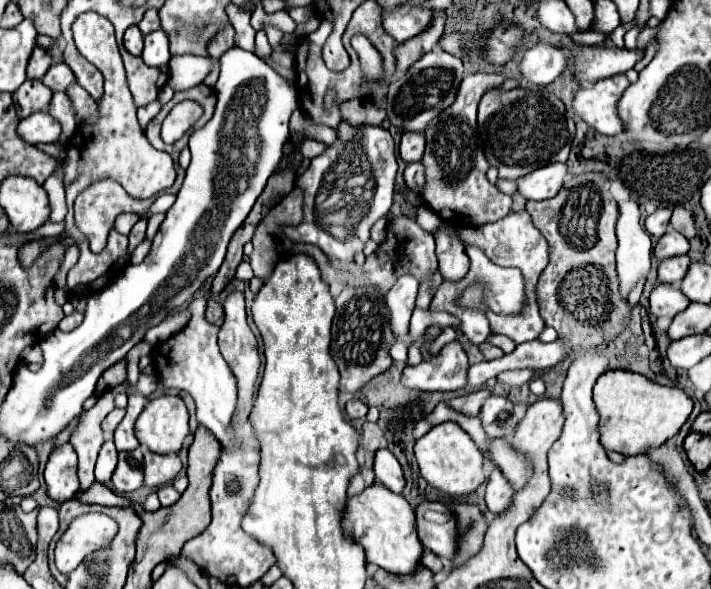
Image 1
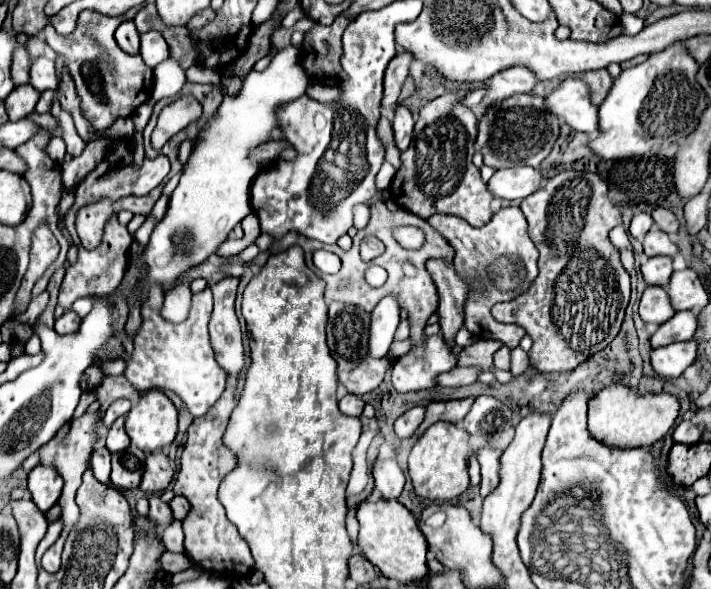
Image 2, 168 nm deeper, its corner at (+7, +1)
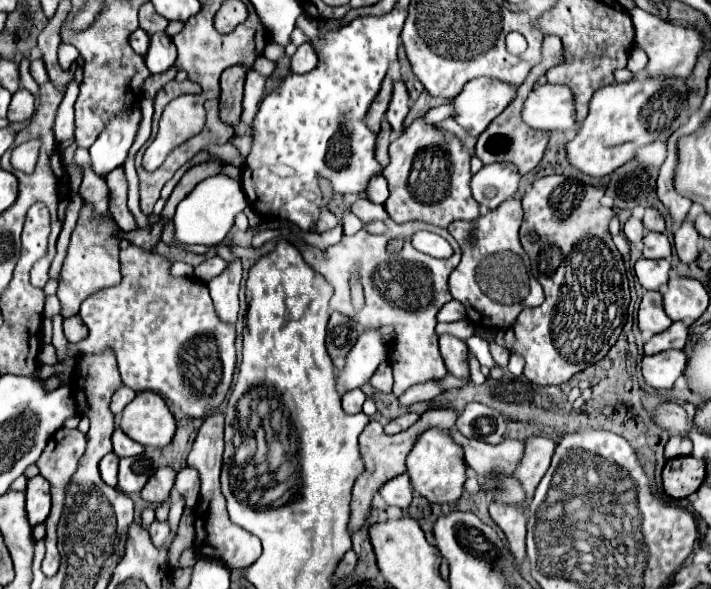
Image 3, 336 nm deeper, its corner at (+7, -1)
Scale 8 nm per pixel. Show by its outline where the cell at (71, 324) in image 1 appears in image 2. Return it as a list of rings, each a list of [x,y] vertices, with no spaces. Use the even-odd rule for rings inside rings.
[[[64,312],[58,320],[56,320],[56,332],[60,334],[70,334],[76,332],[80,326],[80,316],[76,312]]]

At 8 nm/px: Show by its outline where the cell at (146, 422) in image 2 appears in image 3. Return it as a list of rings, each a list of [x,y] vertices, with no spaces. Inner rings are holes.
[[[140,392],[122,410],[120,428],[144,446],[166,446],[172,442],[176,424],[166,402],[156,392]]]

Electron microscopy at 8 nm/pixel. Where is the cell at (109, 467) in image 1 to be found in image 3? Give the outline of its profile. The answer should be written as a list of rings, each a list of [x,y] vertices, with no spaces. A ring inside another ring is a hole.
[[[112,452],[102,458],[102,462],[100,462],[100,474],[102,474],[102,480],[108,486],[116,488],[116,484],[118,484],[118,480],[116,480],[116,476],[118,476],[118,458]]]

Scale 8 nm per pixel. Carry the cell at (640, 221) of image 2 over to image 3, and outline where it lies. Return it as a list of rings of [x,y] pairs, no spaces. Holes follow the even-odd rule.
[[[630,218],[630,220],[624,224],[622,230],[624,230],[626,238],[628,238],[632,244],[640,244],[642,238],[644,238],[644,224],[642,224],[642,220],[638,220],[638,218]]]

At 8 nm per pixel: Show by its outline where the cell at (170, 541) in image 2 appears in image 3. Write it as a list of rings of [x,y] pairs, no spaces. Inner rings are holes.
[[[172,490],[172,496],[170,496],[170,516],[168,516],[168,522],[170,522],[170,528],[172,528],[172,536],[170,538],[174,538],[174,534],[178,530],[178,522],[180,522],[182,510],[184,510],[184,496],[180,496],[178,490]]]

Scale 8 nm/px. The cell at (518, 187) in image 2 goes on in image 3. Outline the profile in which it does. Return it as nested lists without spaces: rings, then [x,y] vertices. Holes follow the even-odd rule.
[[[488,164],[480,172],[476,172],[470,180],[472,196],[478,204],[494,210],[504,200],[514,196],[518,190],[520,174],[512,168],[512,164]]]

